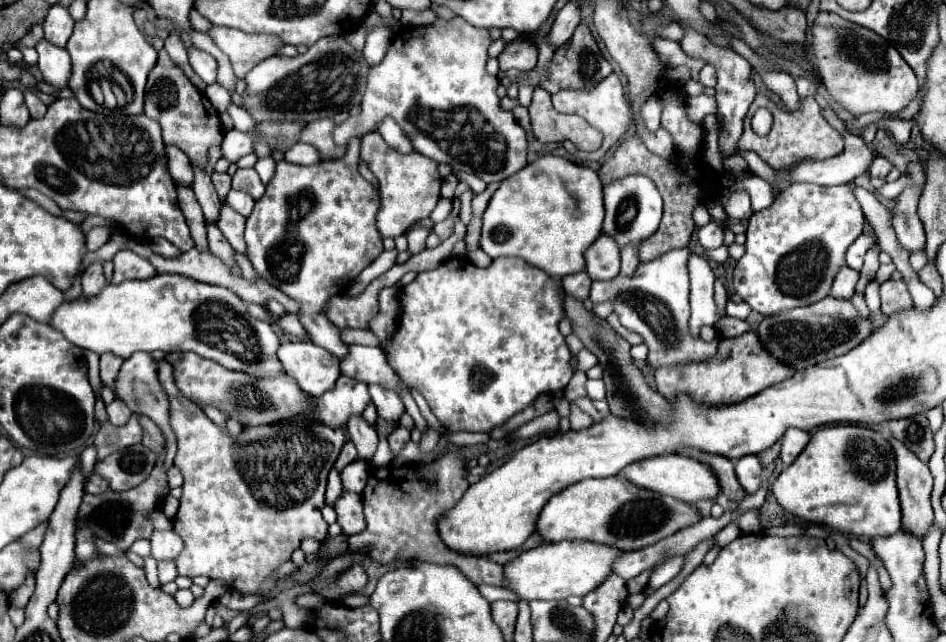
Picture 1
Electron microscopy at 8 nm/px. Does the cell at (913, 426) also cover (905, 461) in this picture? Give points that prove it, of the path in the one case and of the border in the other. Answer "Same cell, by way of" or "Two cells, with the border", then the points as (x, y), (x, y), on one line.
Two cells, with the border (888, 435), (894, 436), (895, 440), (901, 441), (920, 461), (928, 464)

